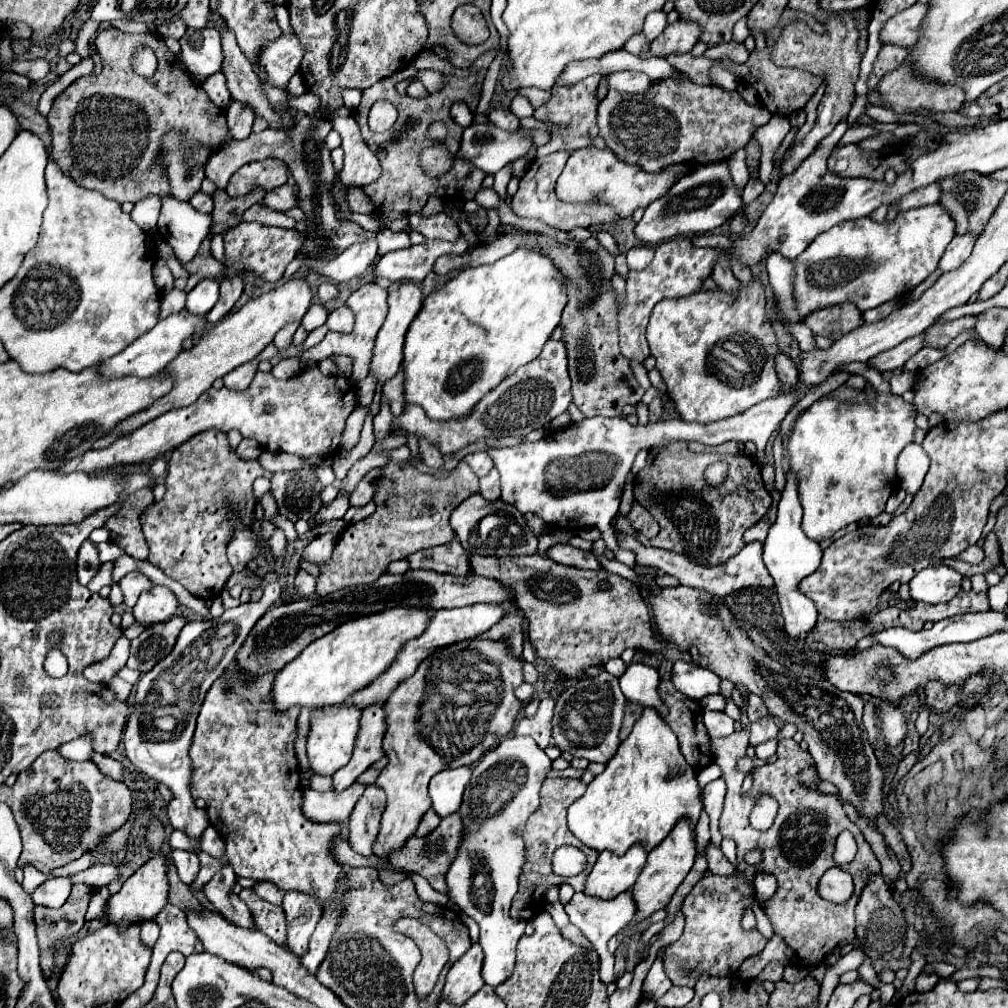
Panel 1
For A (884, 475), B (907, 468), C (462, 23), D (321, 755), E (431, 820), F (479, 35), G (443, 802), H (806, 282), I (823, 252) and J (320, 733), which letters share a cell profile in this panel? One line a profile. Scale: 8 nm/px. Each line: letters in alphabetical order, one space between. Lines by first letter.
A
B
C F
D J
E
G
H I

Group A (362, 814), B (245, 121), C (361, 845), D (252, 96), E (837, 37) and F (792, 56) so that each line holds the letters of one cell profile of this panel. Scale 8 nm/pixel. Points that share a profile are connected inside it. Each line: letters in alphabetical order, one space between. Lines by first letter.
A C
B
D
E F

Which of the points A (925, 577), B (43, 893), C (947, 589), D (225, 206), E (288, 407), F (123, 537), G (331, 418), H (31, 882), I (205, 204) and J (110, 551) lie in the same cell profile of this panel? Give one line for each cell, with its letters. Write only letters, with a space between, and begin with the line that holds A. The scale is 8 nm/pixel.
A C
B
D
E G
F
H
I
J

